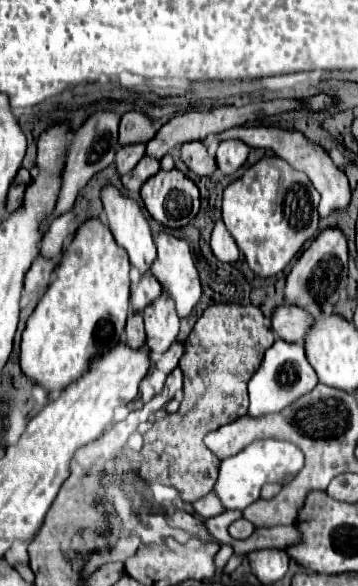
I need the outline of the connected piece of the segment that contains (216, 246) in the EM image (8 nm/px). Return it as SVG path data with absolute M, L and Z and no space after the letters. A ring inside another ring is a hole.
M219 219L211 231L211 249L213 253L217 255L217 259L221 261L227 261L227 263L233 263L239 259L239 249L237 249L237 243L235 239L231 237L231 233L227 231L227 227L223 225L223 221Z

